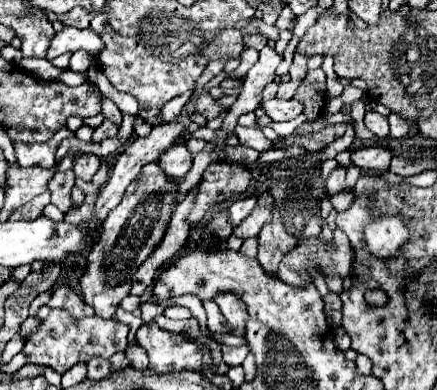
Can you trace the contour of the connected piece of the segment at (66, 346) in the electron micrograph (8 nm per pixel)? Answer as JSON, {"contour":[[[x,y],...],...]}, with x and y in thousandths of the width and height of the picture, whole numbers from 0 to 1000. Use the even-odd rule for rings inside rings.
{"contour":[[[119,792],[110,818],[92,828],[87,849],[55,874],[50,900],[64,910],[64,931],[101,936],[133,956],[151,956],[160,941],[178,931],[201,931],[211,915],[252,921],[261,905],[284,900],[293,890],[293,854],[297,854],[293,833],[229,813],[192,813],[188,823],[146,828],[146,803]]]}

